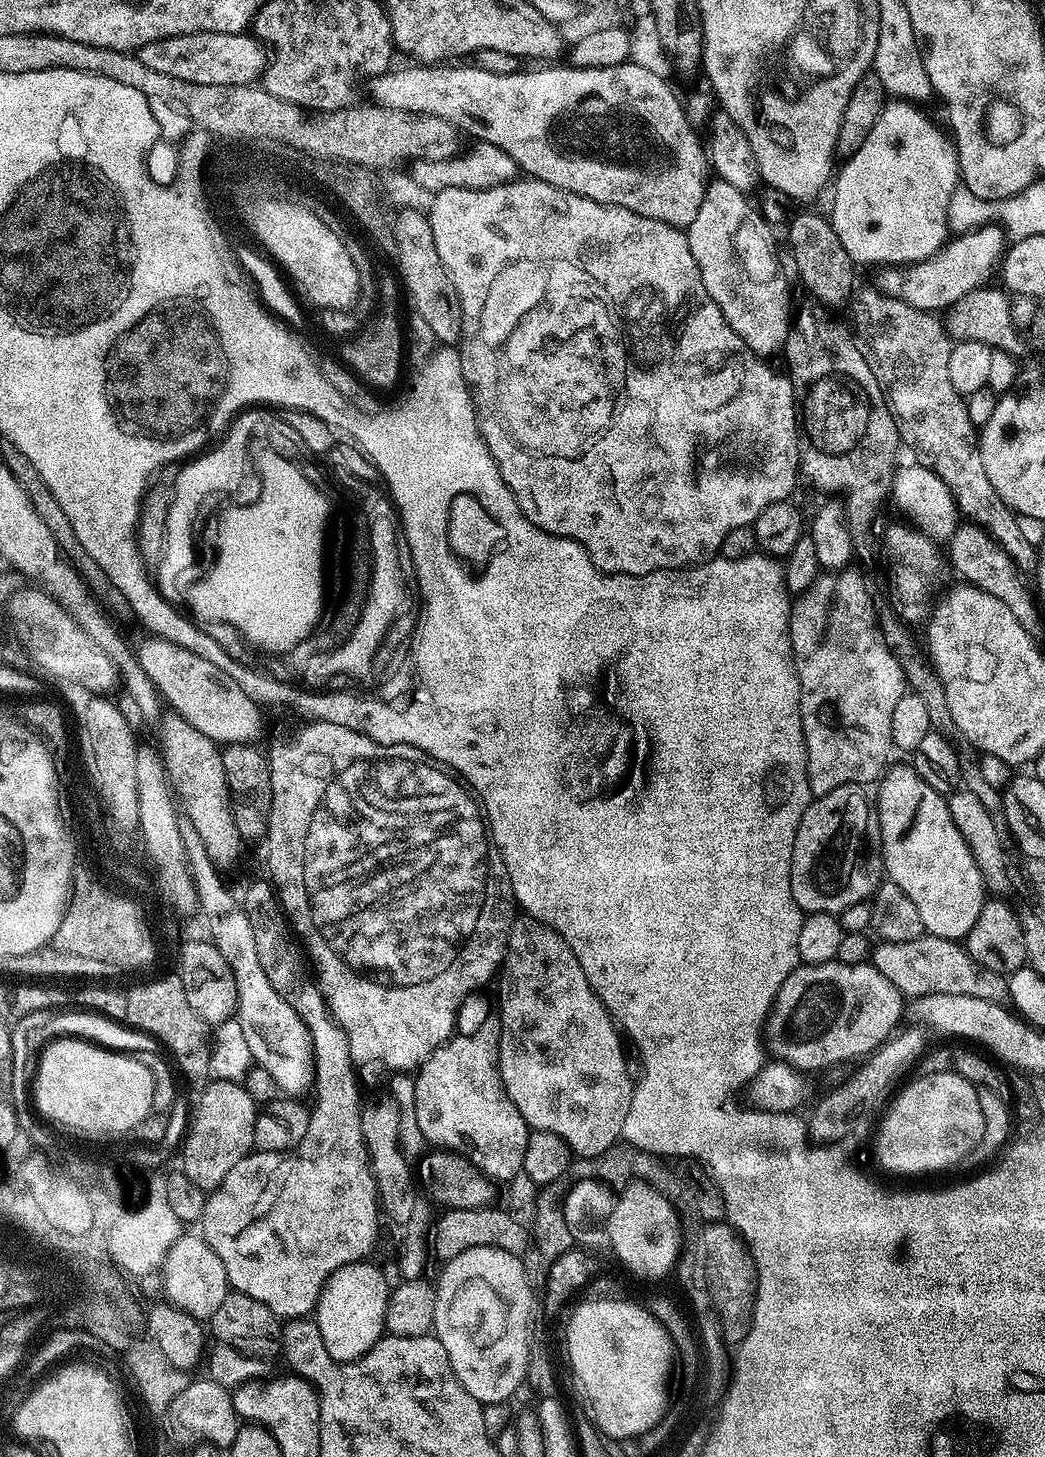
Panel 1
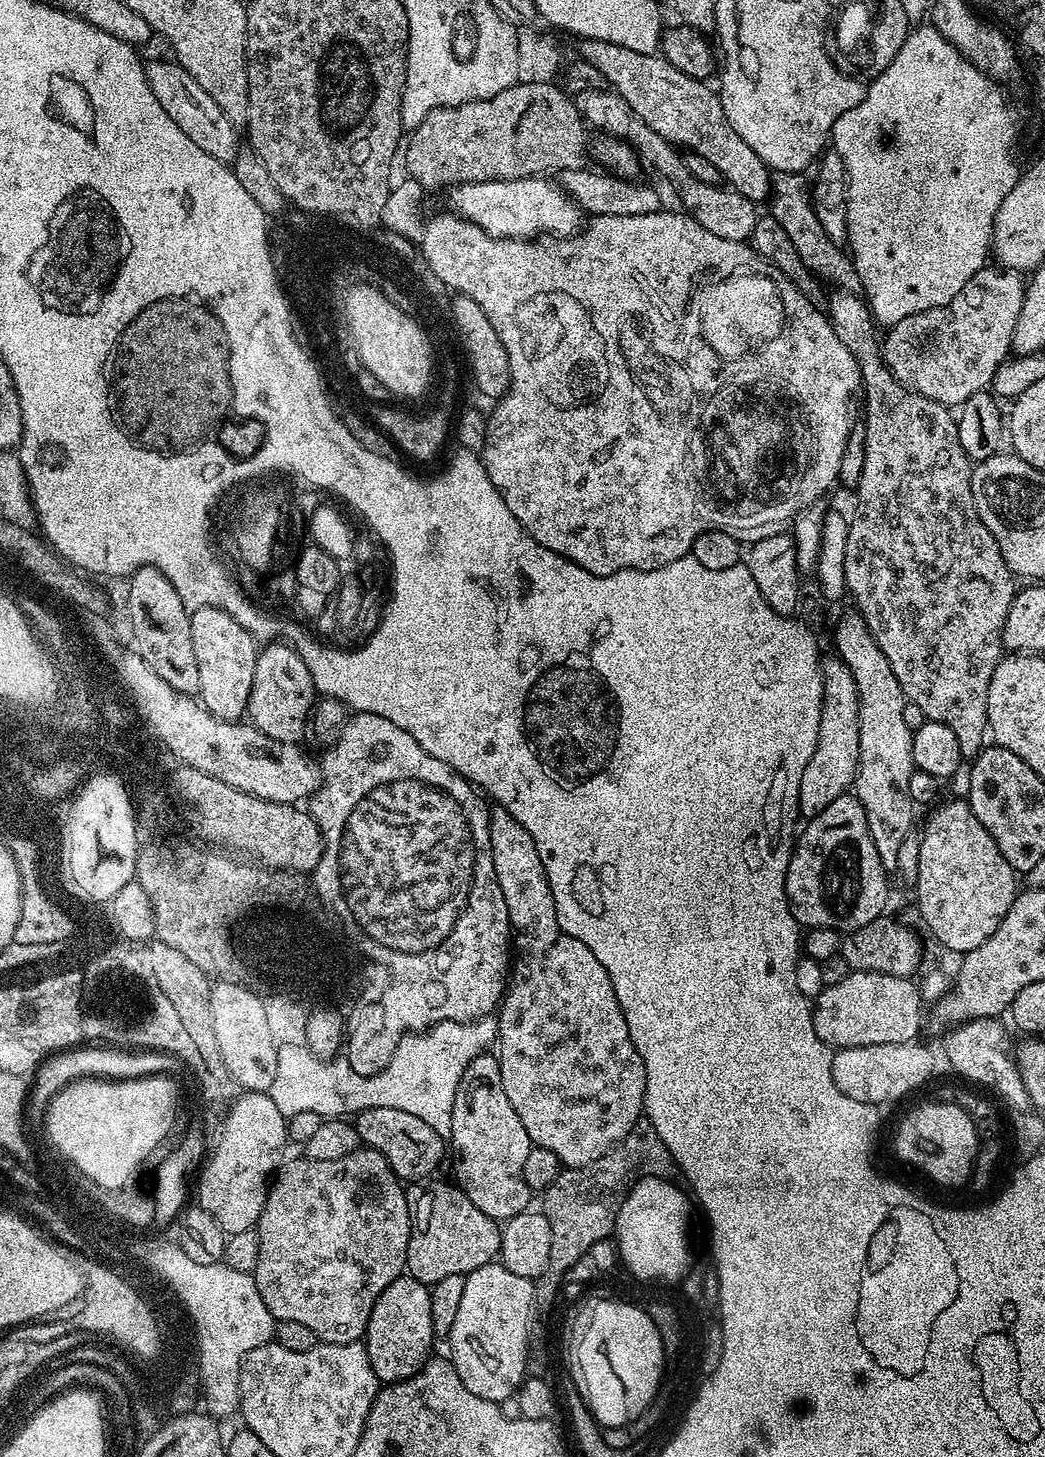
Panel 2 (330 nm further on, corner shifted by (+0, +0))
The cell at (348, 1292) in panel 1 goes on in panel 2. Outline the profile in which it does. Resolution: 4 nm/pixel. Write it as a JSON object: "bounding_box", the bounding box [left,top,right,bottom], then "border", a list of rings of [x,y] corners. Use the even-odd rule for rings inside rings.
{"bounding_box":[362,1274,435,1382],"border":[[[401,1274],[394,1282],[390,1282],[390,1286],[386,1286],[386,1290],[382,1290],[378,1302],[374,1302],[368,1328],[362,1337],[377,1381],[395,1382],[413,1376],[423,1364],[428,1363],[428,1351],[432,1348],[435,1336],[430,1318],[429,1285],[418,1282],[413,1276]]]}

